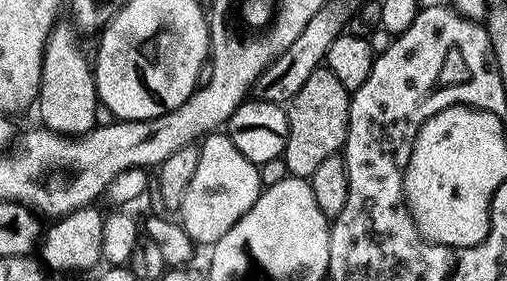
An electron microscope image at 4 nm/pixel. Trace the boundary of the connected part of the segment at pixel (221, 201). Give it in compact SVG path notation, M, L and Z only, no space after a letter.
M226 132L207 134L198 146L196 173L192 176L192 184L188 184L188 192L184 192L180 207L184 232L188 232L199 247L213 247L224 232L228 232L228 228L232 228L232 224L240 221L252 204L256 204L263 189L261 169L245 158Z

